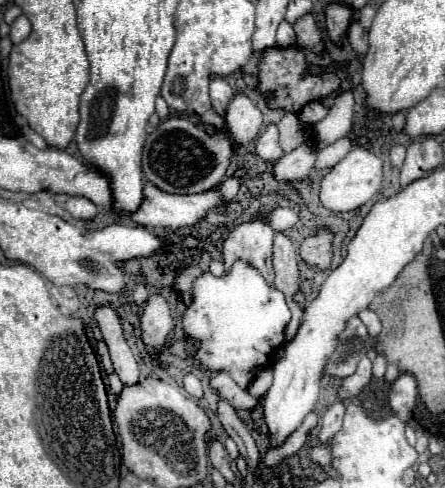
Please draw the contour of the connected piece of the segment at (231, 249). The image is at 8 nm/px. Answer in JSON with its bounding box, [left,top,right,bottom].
[223,215,275,283]

